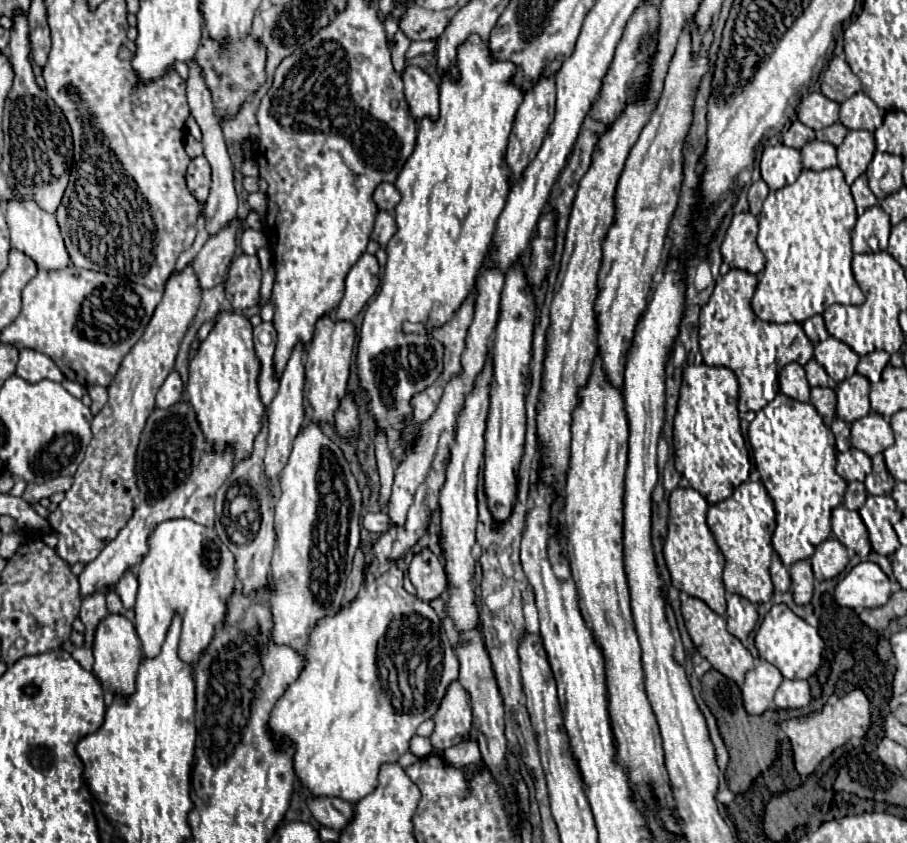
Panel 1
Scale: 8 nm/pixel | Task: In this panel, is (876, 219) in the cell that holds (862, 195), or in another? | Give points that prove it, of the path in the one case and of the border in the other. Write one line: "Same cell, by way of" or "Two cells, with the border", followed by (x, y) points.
Two cells, with the border (859, 215), (862, 215), (868, 208), (873, 208), (874, 206), (879, 205)

